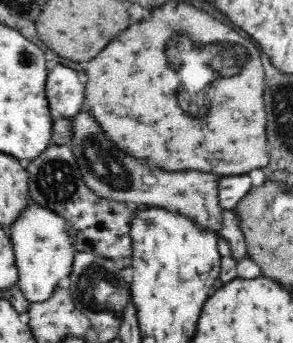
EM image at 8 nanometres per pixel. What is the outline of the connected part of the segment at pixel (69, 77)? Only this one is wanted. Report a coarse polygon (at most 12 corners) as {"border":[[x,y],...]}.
{"border":[[56,66],[47,76],[53,119],[73,120],[85,86],[75,70]]}

